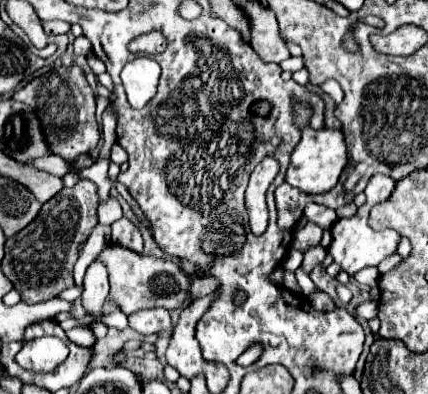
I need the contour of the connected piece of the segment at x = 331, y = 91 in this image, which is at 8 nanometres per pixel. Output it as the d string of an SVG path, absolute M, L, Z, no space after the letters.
M334 79L327 80L323 83L321 89L324 93L328 94L336 104L339 104L344 98L344 93L339 83Z

